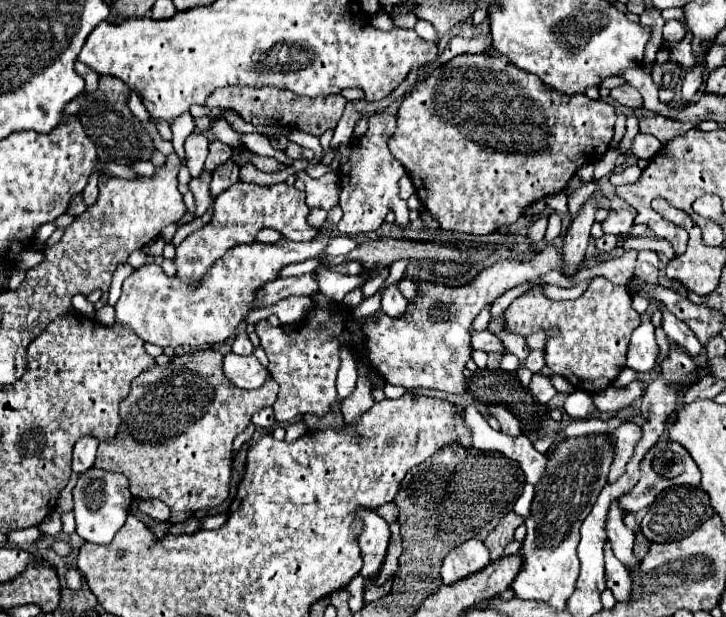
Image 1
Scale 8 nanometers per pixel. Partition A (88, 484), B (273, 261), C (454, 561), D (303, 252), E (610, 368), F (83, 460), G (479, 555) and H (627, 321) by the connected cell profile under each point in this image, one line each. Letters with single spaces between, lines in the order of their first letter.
A
B D
C G
E H
F

